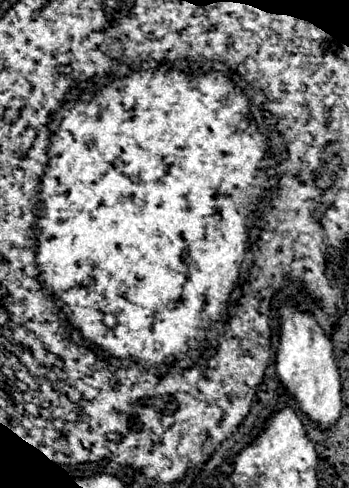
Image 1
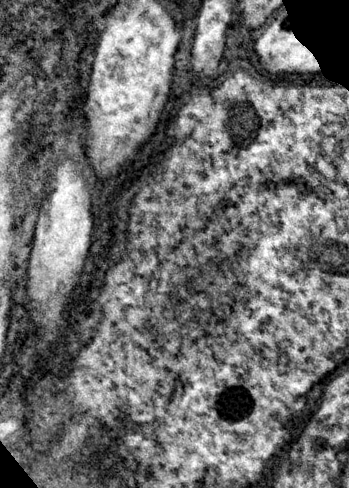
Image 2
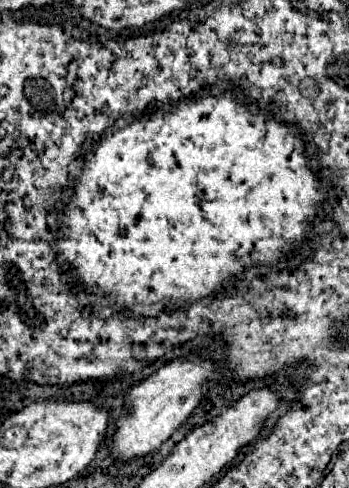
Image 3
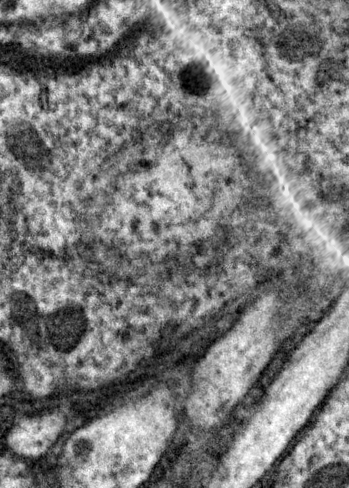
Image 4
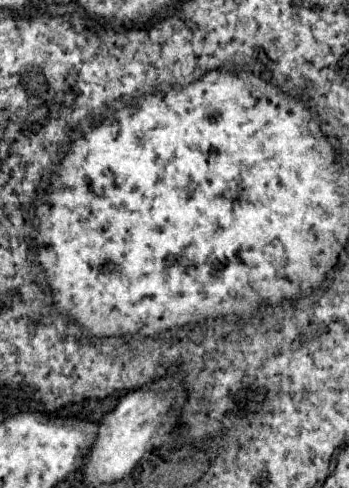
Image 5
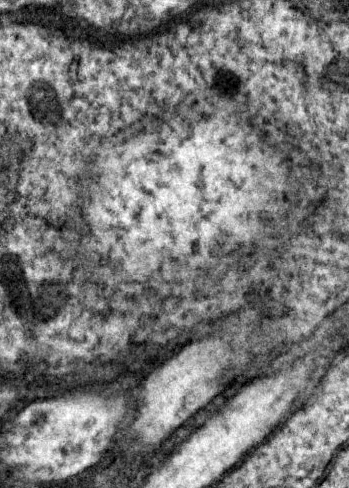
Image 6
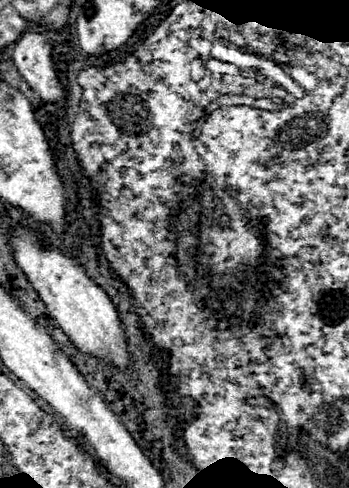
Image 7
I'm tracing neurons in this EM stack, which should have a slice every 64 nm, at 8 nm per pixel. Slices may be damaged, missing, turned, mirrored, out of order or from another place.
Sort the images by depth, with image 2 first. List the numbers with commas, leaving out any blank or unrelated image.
2, 7, 4, 6, 3, 1, 5

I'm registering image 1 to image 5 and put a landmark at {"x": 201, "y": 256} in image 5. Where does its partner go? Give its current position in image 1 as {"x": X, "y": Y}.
{"x": 199, "y": 228}

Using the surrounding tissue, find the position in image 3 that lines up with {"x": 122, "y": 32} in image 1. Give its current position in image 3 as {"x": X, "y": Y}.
{"x": 326, "y": 87}

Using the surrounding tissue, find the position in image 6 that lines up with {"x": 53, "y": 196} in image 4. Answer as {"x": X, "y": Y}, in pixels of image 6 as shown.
{"x": 63, "y": 166}

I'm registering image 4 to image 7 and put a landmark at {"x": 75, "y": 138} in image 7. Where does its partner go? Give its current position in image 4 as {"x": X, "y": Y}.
{"x": 102, "y": 372}

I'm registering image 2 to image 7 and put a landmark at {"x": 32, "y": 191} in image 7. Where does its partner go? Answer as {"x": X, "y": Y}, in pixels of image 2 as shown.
{"x": 117, "y": 103}

